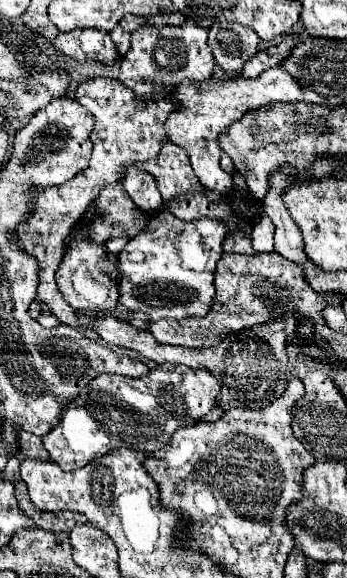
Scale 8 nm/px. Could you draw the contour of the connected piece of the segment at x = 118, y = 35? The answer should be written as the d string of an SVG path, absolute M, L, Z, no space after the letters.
M120 25L110 33L110 37L112 37L112 41L114 41L114 45L116 45L116 49L118 49L118 53L126 53L128 49L130 49L130 33L128 31L124 31Z

